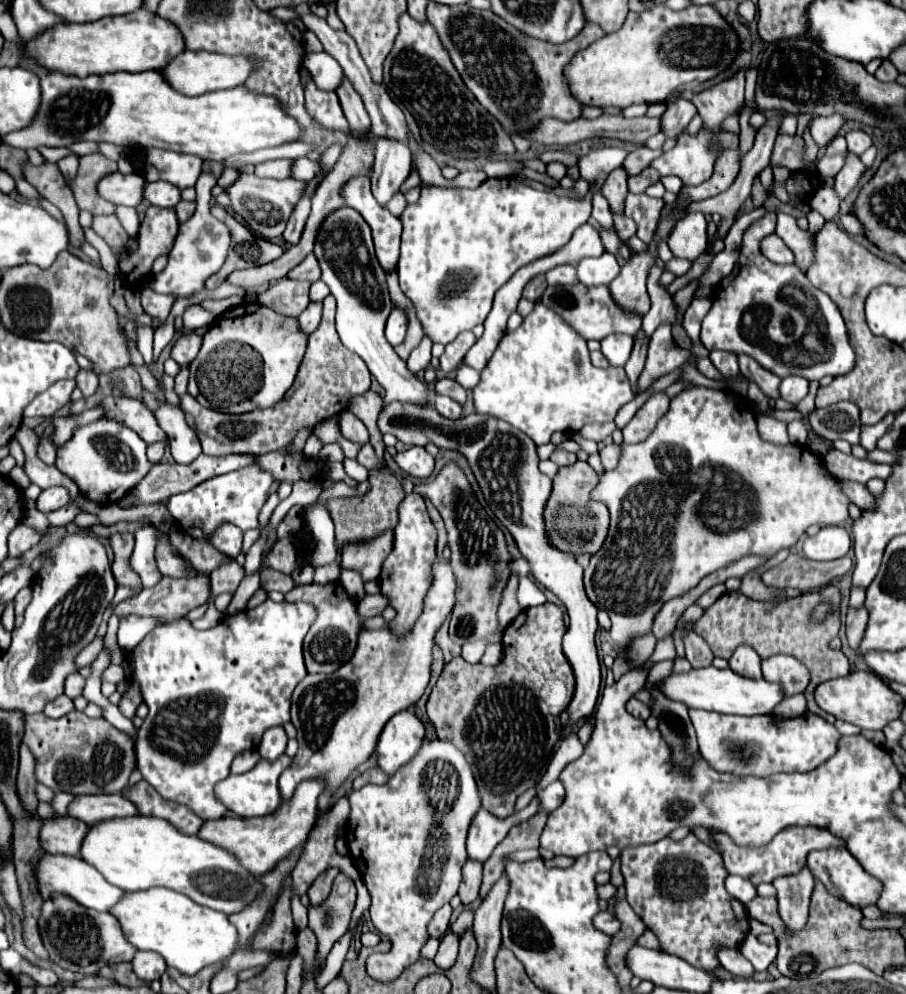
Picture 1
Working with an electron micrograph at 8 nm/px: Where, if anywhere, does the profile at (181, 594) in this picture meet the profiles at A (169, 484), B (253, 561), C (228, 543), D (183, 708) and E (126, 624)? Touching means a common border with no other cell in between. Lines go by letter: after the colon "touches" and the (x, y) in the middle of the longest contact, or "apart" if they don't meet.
A: apart
B: apart
C: apart
D: touches (173, 621)
E: touches (142, 616)

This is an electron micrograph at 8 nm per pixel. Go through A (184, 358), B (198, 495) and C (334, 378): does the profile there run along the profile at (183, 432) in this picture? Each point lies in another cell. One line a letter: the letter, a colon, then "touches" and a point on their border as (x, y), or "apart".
A: apart
B: apart
C: touches (185, 419)

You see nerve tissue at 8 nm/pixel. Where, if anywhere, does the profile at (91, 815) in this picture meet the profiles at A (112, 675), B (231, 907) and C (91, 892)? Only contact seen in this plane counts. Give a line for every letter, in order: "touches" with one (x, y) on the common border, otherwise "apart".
A: apart
B: touches (113, 819)
C: apart

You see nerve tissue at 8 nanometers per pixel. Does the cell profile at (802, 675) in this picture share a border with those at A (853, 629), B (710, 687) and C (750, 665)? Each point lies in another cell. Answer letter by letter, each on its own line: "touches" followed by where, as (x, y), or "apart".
A: apart
B: touches (775, 682)
C: touches (761, 667)

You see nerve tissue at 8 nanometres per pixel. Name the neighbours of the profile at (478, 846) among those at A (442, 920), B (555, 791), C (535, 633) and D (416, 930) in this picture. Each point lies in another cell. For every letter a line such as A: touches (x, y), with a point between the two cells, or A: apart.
A: apart
B: touches (539, 801)
C: touches (496, 815)
D: touches (467, 832)

